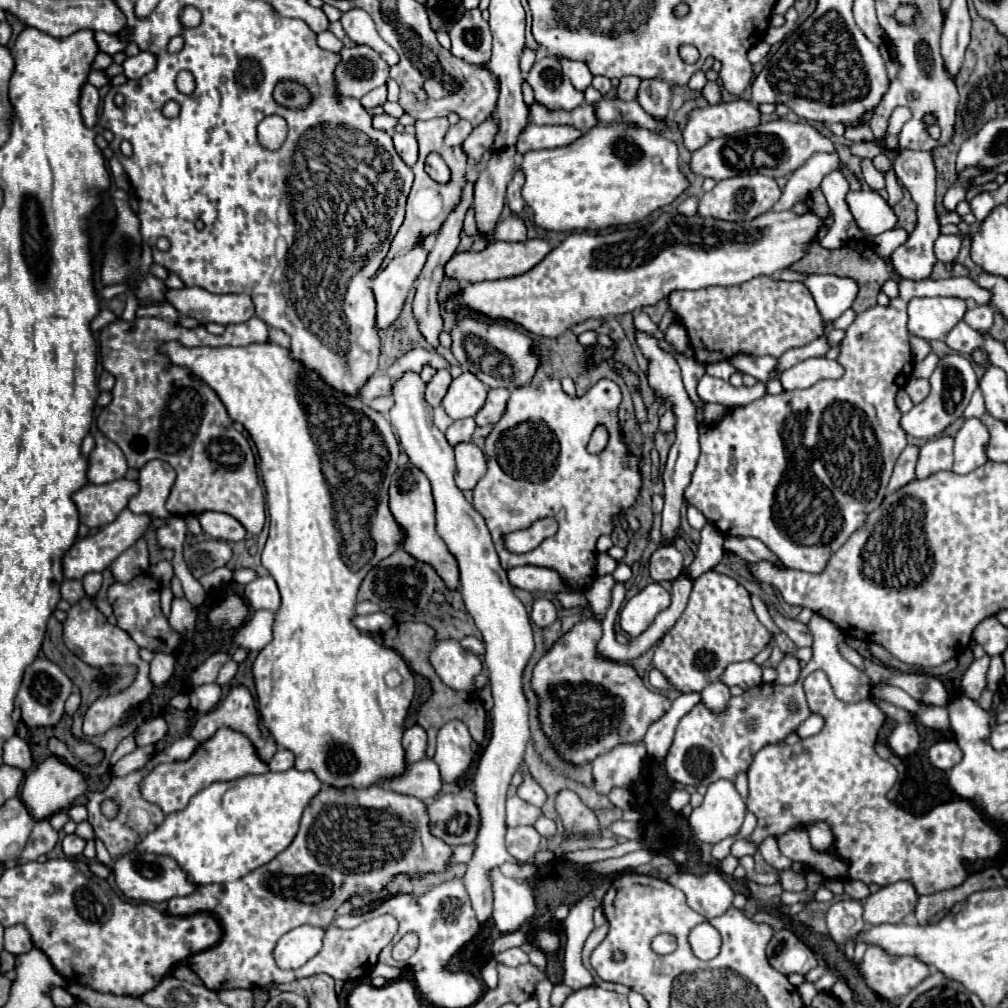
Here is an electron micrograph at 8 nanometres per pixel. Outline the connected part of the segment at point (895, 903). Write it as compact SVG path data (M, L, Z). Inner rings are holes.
M897 881L893 885L881 887L877 893L869 895L863 901L865 913L863 919L869 925L883 925L883 923L899 923L909 913L913 913L917 903L917 893L911 883Z

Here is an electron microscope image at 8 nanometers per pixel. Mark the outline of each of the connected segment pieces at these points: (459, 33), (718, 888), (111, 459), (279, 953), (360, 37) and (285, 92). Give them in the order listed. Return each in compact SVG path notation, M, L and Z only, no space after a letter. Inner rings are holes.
M479 9L467 11L449 31L451 53L465 63L487 63L491 57L491 31L489 23L481 17Z
M711 869L705 875L695 873L675 873L669 877L669 883L681 889L687 897L687 905L707 919L723 915L735 897L729 883L719 875L717 869Z
M101 431L95 433L95 449L89 455L89 481L95 485L111 483L125 477L127 461L123 451Z
M301 925L285 933L275 947L275 961L281 969L299 969L322 948L325 931L319 927Z
M351 9L347 13L341 15L341 25L345 29L345 33L349 35L349 39L357 45L369 45L373 51L377 51L389 65L395 65L399 61L397 53L379 37L373 19L369 17L369 13L361 11L361 9Z
M279 81L275 85L273 99L285 109L305 109L309 107L311 93L299 81Z

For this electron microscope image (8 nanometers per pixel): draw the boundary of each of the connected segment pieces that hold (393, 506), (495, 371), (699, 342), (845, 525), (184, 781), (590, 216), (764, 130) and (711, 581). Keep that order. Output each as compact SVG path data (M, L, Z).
M407 463L405 469L397 469L391 477L391 487L389 487L389 509L393 513L393 519L403 531L403 539L399 549L409 553L413 559L427 563L435 569L435 573L445 581L445 587L449 591L459 589L459 569L457 569L457 559L449 553L445 541L435 531L435 505L433 505L433 495L429 489L429 479L421 469L415 465Z
M459 317L451 329L451 339L451 353L455 355L459 365L471 371L481 383L485 383L491 389L527 385L533 379L535 369L539 365L539 359L531 351L533 339L529 335L489 317Z
M753 277L753 281L733 287L675 291L669 295L669 307L679 313L679 321L689 331L695 359L703 365L737 353L779 357L787 349L803 347L821 337L825 325L805 285L773 281L771 277Z
M951 277L951 279L941 279L941 281L933 281L933 279L923 279L923 281L909 281L909 279L901 279L899 281L899 295L895 299L891 299L891 303L887 307L881 305L873 305L869 309L865 309L863 313L859 313L855 317L855 321L845 329L845 337L841 341L841 349L837 355L837 363L845 369L841 379L835 381L819 381L809 389L801 389L801 391L783 391L779 395L765 395L749 405L739 405L733 411L727 411L727 415L713 423L713 425L705 425L699 423L699 445L701 445L701 453L697 459L697 467L691 473L691 483L685 489L685 501L691 503L693 507L697 507L711 523L717 525L717 529L725 535L725 537L755 537L759 541L763 541L789 569L799 569L799 571L807 571L807 573L821 573L829 561L829 557L841 547L845 545L845 541L849 539L849 535L853 531L857 531L865 517L877 509L885 497L887 491L887 483L891 477L891 471L895 467L897 457L901 455L901 451L907 445L907 435L903 433L903 429L899 427L899 419L901 419L901 411L895 405L895 395L897 391L907 383L907 379L911 377L913 371L913 359L911 359L911 347L909 347L909 333L907 333L907 303L913 297L933 297L933 295L943 295L943 297L961 297L961 299L975 299L979 305L983 305L985 301L989 301L989 291L981 289L971 277Z
M219 729L209 741L201 743L199 749L187 761L157 765L143 781L141 793L143 793L143 799L159 805L163 809L163 813L169 815L169 813L185 809L189 799L197 791L201 791L203 787L207 787L215 781L233 781L233 779L239 779L245 775L261 775L267 771L269 771L267 763L263 763L257 757L255 747L251 745L251 741L245 735L231 731L231 729Z
M599 123L583 133L573 145L561 149L541 149L523 155L519 169L525 175L521 195L535 213L535 223L551 231L599 231L609 225L625 225L645 219L655 209L669 205L687 189L687 179L679 171L679 153L671 139L639 125Z
M775 119L765 125L757 125L753 129L745 129L733 133L729 137L713 139L705 147L691 153L689 169L703 177L711 177L715 181L729 179L735 175L769 175L769 177L785 177L803 165L813 153L831 153L835 151L833 143L823 137L817 129L807 123L791 123L787 119Z
M707 571L693 581L693 591L681 619L655 647L653 667L669 679L671 689L693 693L717 681L727 665L753 659L769 641L771 633L757 619L747 589L727 575Z

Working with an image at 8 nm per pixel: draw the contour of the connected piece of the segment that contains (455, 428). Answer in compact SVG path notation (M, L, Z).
M469 417L469 419L459 419L455 421L447 431L445 431L445 437L449 441L449 445L459 445L459 443L465 443L465 441L471 441L471 435L475 431L475 421Z

